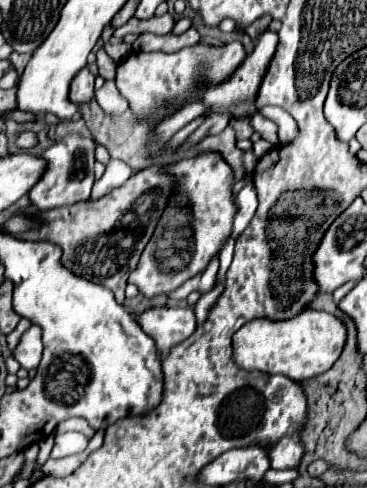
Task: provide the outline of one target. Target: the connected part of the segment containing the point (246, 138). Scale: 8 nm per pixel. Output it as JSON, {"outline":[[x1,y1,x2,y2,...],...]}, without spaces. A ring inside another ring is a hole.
{"outline":[[232,118,230,120,230,125,235,131,236,135,236,145,238,146,238,141,245,142,247,145,251,146,250,137,253,134,253,129,250,125,251,118,244,120]]}

